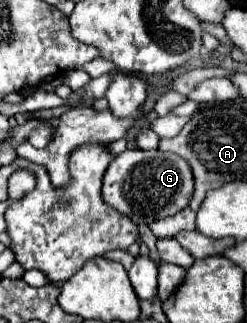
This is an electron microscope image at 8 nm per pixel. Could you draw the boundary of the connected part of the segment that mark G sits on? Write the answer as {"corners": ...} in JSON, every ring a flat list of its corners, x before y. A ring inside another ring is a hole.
{"corners":[[127,149,117,155,103,175,103,199,115,211,127,215,135,223,153,223,175,215,189,205,193,195,193,175,185,159,175,153]]}

